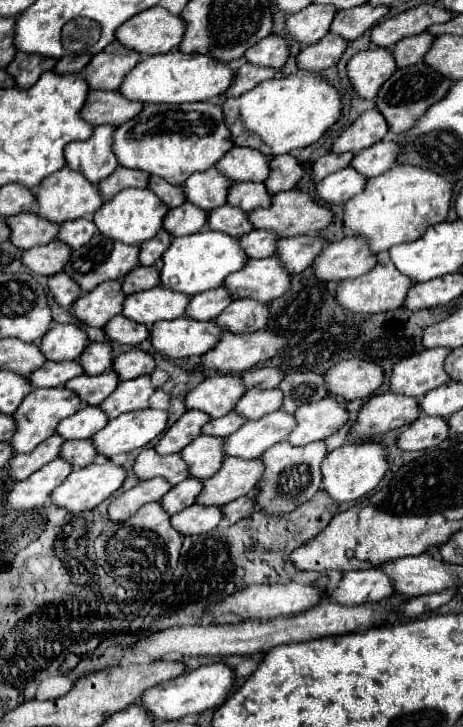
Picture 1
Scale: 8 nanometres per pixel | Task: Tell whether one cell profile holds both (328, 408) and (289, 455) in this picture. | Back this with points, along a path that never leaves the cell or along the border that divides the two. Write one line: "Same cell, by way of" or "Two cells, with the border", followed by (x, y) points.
Two cells, with the border (287, 441), (290, 442), (290, 444), (293, 444), (294, 446), (305, 446), (306, 444), (312, 442), (324, 441)

